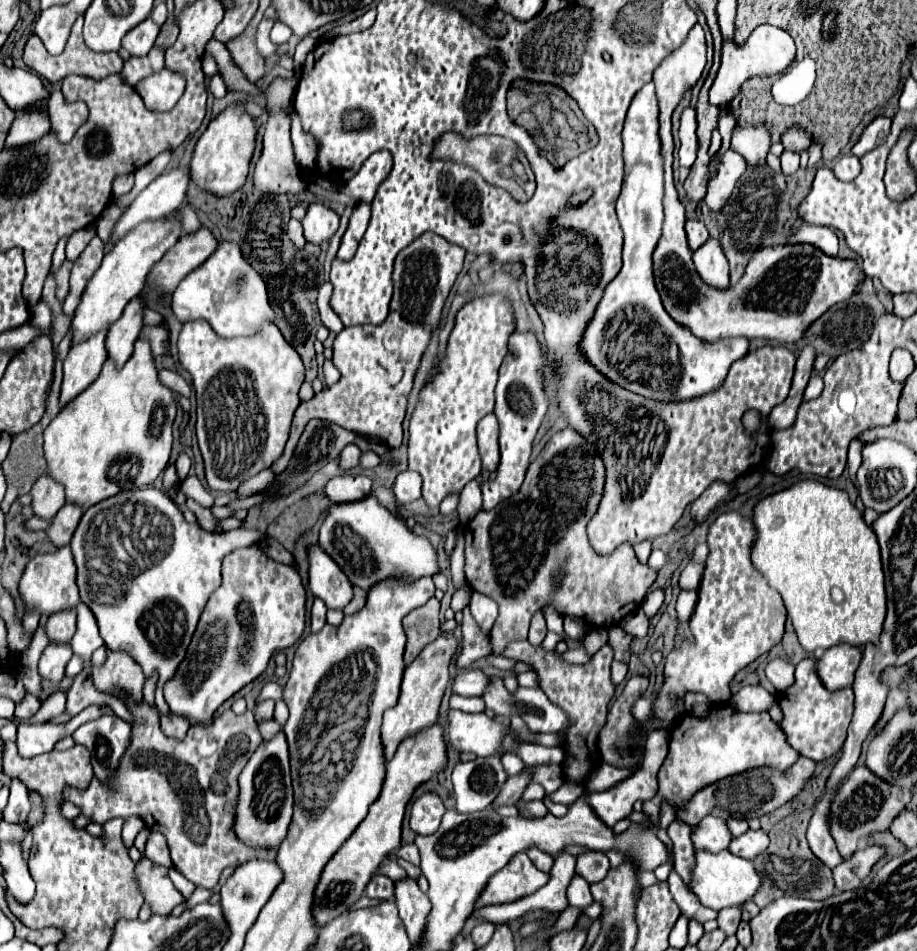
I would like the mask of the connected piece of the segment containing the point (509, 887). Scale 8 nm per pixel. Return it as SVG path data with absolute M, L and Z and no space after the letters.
M517 852L509 860L509 864L501 868L501 872L491 876L475 908L481 908L485 904L501 904L501 902L519 900L527 894L533 894L537 888L541 888L547 882L549 882L549 874L537 870L525 852Z

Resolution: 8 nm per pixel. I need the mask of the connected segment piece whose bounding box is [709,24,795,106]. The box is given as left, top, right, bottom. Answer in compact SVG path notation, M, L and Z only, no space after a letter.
M769 24L757 26L743 46L737 46L733 42L725 44L721 52L721 66L719 66L715 84L709 90L709 102L717 106L729 104L747 78L783 74L793 64L793 60L795 60L795 44L793 44L793 38L785 30L769 26Z

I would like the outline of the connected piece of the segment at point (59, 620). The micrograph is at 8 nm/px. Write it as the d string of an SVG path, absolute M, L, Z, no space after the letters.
M75 610L57 612L57 616L49 616L45 630L51 644L69 644L75 634Z

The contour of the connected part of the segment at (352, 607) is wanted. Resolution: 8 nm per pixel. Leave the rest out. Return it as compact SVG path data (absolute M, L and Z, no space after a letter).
M354 587L354 596L353 600L343 608L344 615L351 615L351 612L355 612L355 610L359 610L363 604L365 604L365 590L360 587Z

